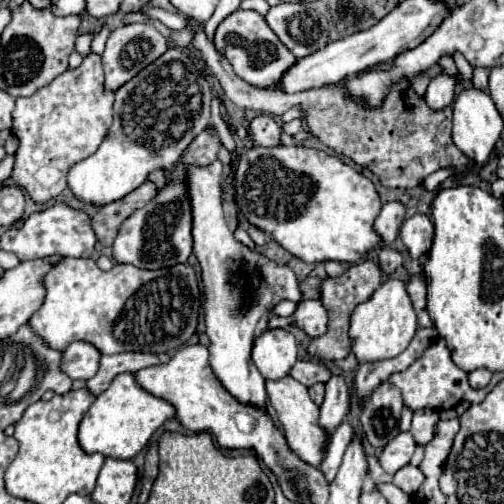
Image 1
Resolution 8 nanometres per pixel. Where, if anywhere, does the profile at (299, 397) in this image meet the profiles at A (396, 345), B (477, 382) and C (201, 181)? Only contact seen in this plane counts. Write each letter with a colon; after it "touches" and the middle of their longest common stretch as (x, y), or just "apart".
A: apart
B: apart
C: touches (265, 389)

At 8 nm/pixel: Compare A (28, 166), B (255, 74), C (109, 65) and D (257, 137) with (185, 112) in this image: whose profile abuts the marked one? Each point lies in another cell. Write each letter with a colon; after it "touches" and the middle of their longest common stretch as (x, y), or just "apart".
A: touches (98, 145)
B: apart
C: touches (142, 68)
D: apart

